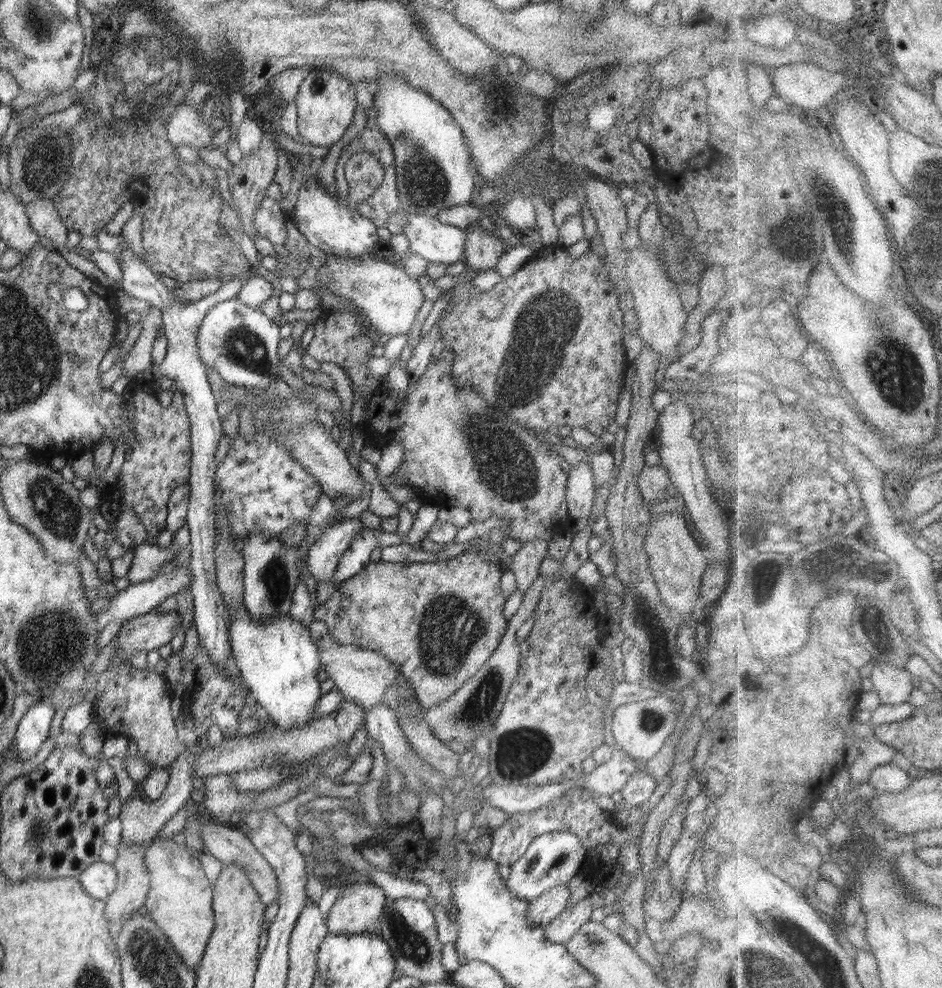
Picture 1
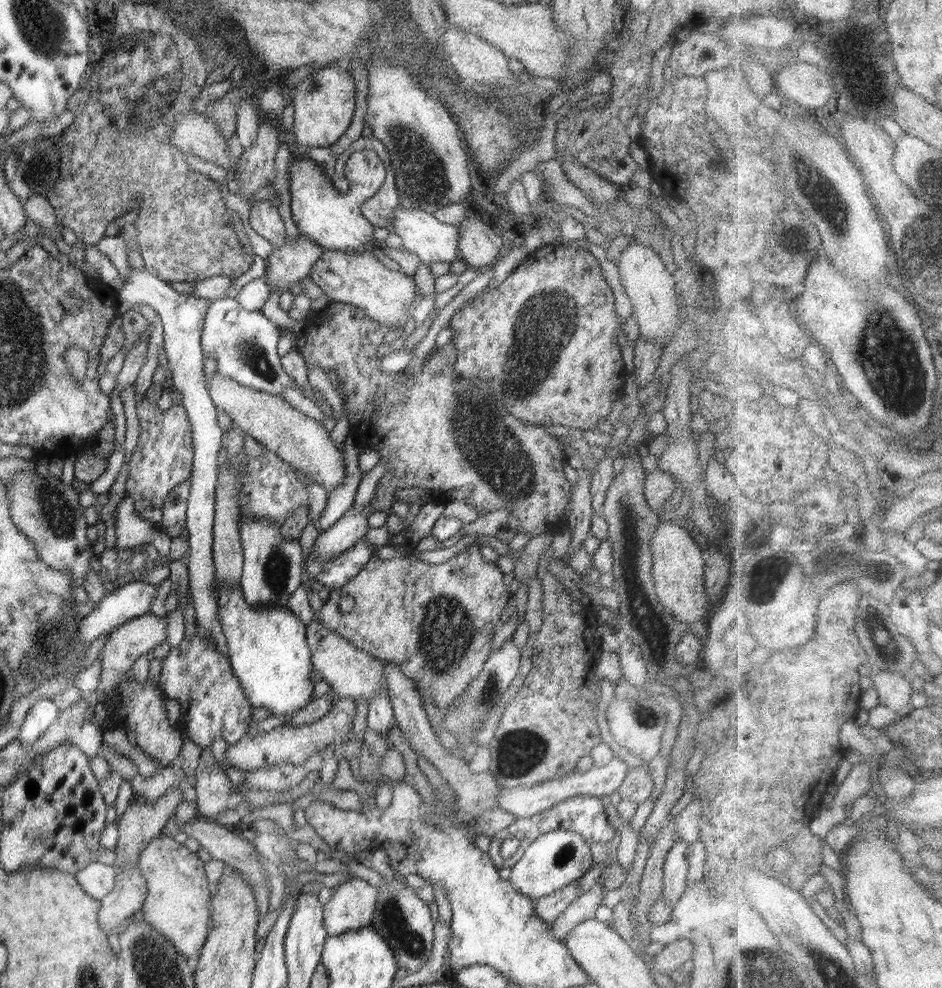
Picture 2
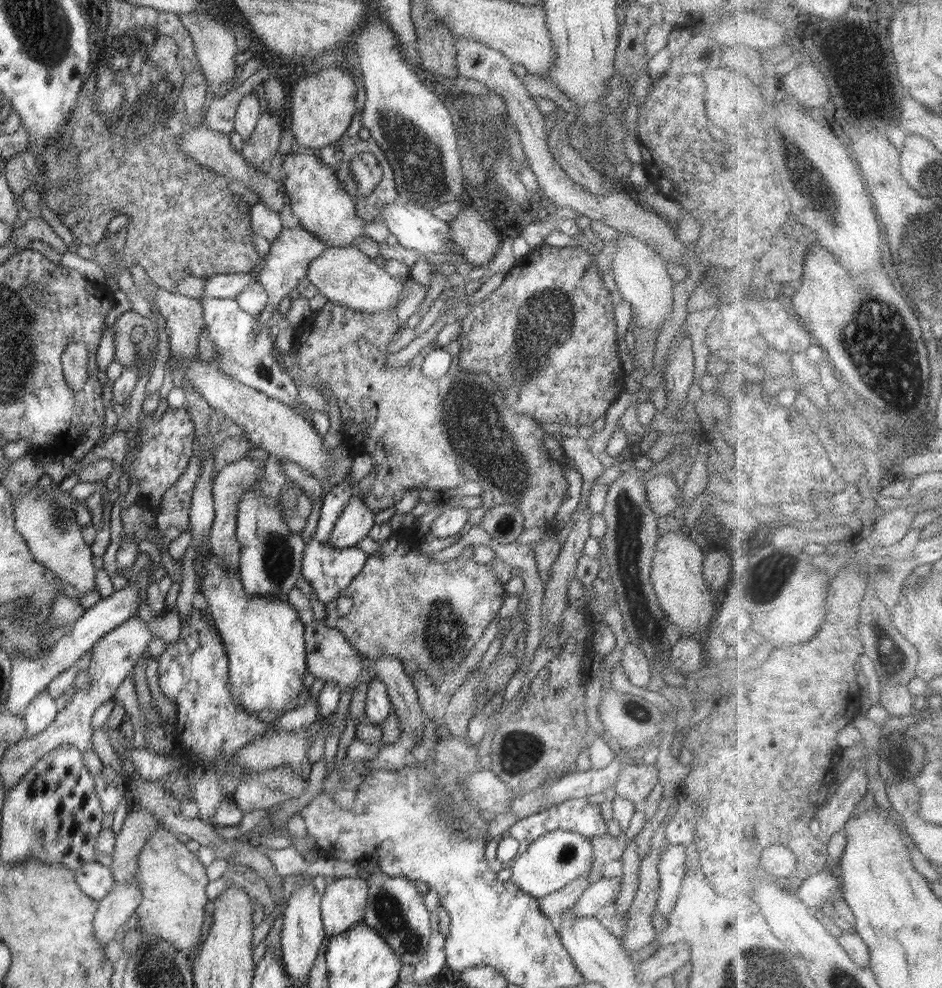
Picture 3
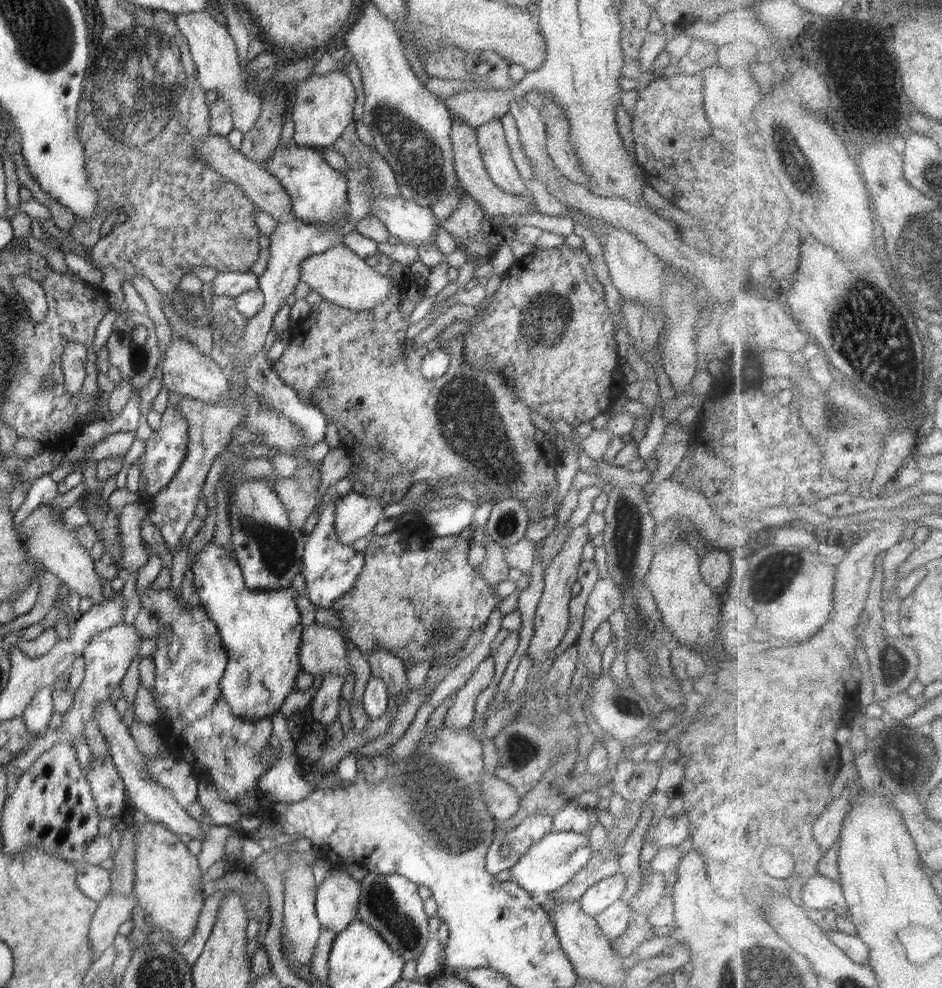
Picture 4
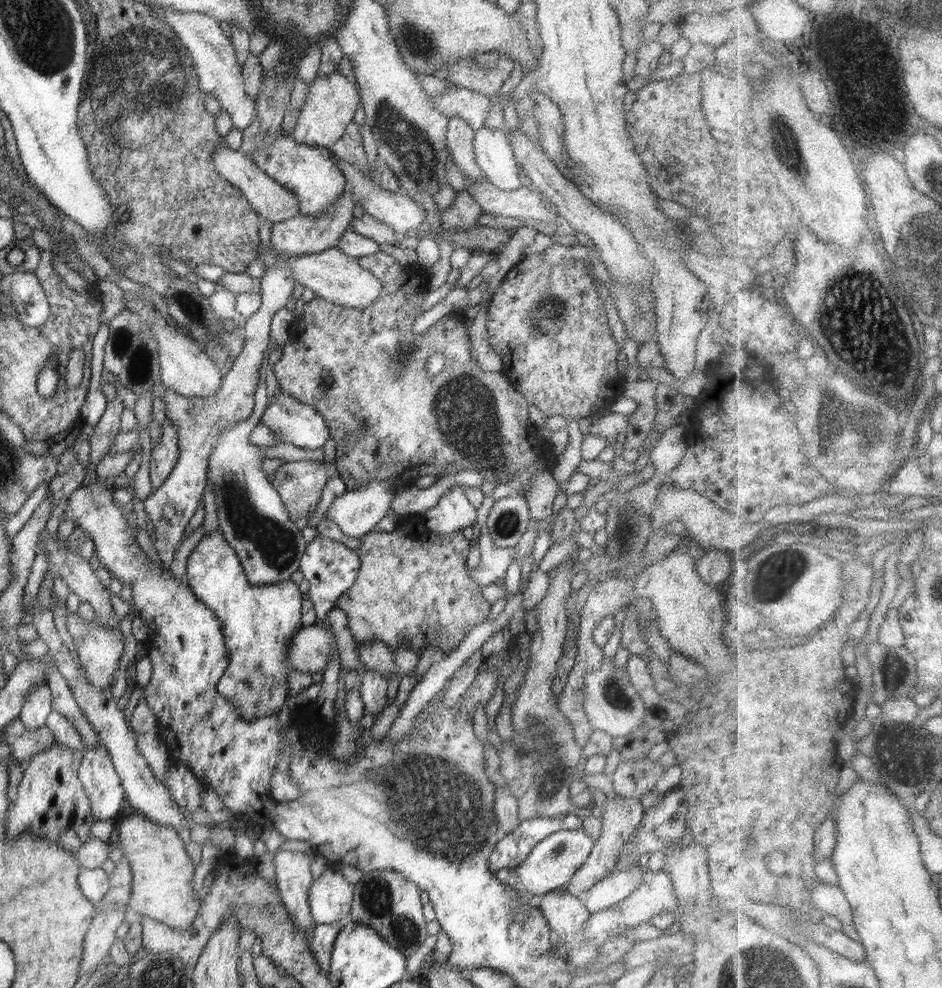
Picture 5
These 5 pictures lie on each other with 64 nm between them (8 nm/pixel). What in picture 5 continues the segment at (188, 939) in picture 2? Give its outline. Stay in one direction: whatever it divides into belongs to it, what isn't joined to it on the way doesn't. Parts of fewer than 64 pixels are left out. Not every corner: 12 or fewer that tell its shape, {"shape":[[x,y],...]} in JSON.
{"shape":[[126,809],[115,841],[132,870],[131,956],[146,918],[190,929],[194,860],[171,826]]}

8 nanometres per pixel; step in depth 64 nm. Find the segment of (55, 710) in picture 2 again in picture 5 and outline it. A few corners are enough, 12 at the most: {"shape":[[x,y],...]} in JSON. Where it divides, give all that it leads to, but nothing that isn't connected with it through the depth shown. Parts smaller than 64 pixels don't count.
{"shape":[[34,684],[19,719],[28,730],[45,725],[52,712],[52,691]]}

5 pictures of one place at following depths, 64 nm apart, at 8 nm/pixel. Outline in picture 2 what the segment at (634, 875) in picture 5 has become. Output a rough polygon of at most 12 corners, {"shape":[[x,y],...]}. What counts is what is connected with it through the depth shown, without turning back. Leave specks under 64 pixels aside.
{"shape":[[603,880],[576,897],[552,923],[562,943],[580,922],[594,919],[609,890]]}

